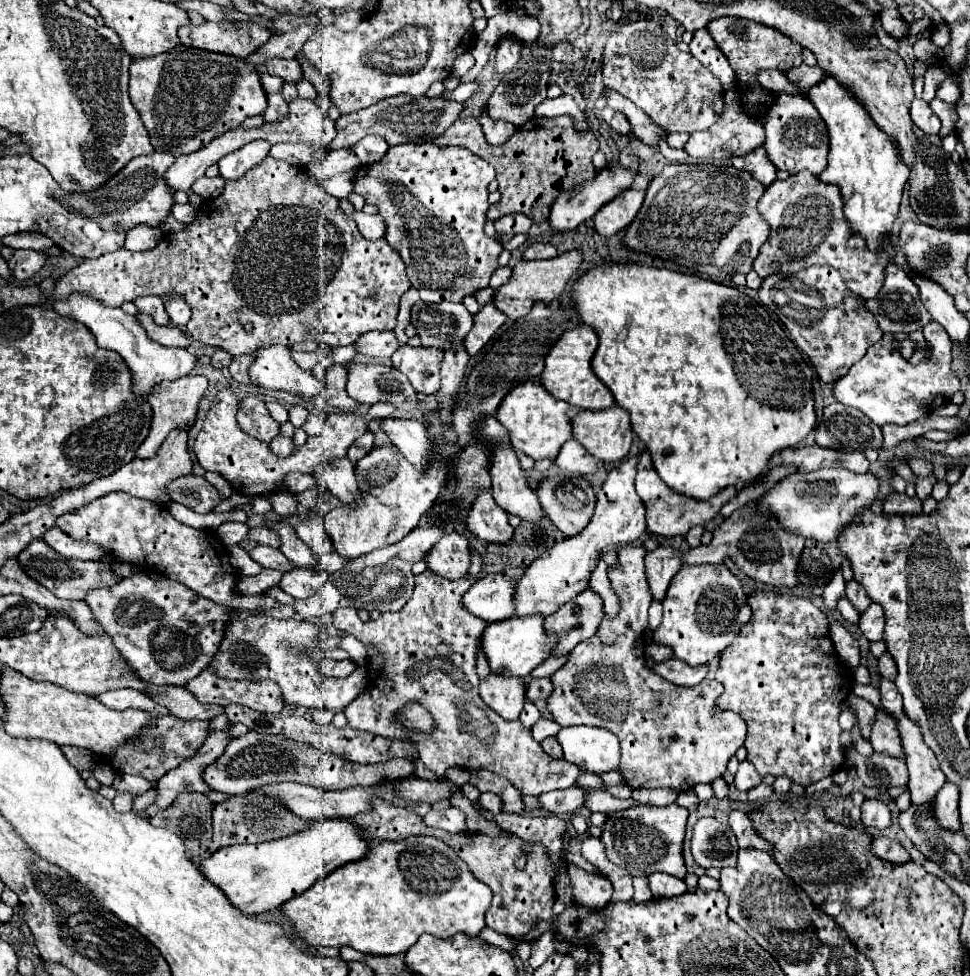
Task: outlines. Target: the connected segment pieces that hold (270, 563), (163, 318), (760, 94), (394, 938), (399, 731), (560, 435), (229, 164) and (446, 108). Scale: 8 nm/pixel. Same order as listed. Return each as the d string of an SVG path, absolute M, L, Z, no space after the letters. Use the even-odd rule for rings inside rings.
M255 545L249 551L249 557L253 561L257 561L261 567L269 567L269 569L281 569L281 571L291 571L291 563L285 559L285 555L279 549L273 547L265 547L265 545Z
M139 297L133 303L139 309L139 313L151 315L157 325L167 325L169 323L169 315L165 311L163 299L159 299L159 297Z
M715 19L715 23L709 23L707 29L711 31L713 39L717 41L719 49L725 53L725 57L729 59L733 71L735 71L735 87L739 91L741 97L741 107L745 111L745 115L749 117L765 117L769 107L775 101L775 95L771 91L767 91L759 79L757 79L757 71L765 71L765 69L779 69L781 73L791 71L793 67L801 65L801 51L803 47L799 43L795 43L793 39L789 39L787 35L783 35L781 31L775 31L773 27L767 27L763 23L755 23L753 37L743 37L741 39L741 19Z
M411 835L401 841L375 841L367 859L347 863L339 867L339 871L315 881L303 895L289 899L283 905L283 913L309 945L349 945L361 953L397 955L405 953L423 933L435 937L453 937L455 933L479 935L485 927L489 905L491 889L475 879L467 863L459 859L447 843L431 835Z
M421 573L415 575L415 591L413 597L407 601L407 605L397 613L381 613L379 619L363 623L357 613L353 613L353 607L345 607L333 613L333 625L345 633L355 635L367 645L369 661L367 661L367 675L373 681L371 693L359 697L351 705L345 707L345 715L349 719L349 725L355 729L371 731L375 735L387 735L391 739L409 739L419 753L419 759L429 767L437 777L445 775L445 769L449 767L461 767L467 771L491 771L495 775L501 775L509 779L523 795L541 795L553 789L567 789L575 785L579 777L579 767L567 763L565 759L553 759L543 751L543 747L533 739L531 729L525 727L521 721L505 721L501 715L491 711L483 699L479 697L479 677L475 671L475 659L477 659L477 643L479 635L485 627L485 621L471 615L463 607L463 593L475 583L475 577L465 577L457 581L449 581L437 573ZM409 703L423 705L433 721L435 727L427 735L407 731L399 719L397 711L403 709Z
M521 383L513 387L497 409L497 419L509 429L513 449L539 461L539 459L555 459L565 441L571 439L571 425L567 419L569 405L565 401L555 399L547 393L539 383Z
M251 141L237 151L225 155L217 165L219 173L225 181L235 181L241 179L249 169L257 167L267 155L269 155L271 145L267 141Z
M395 95L389 99L383 99L367 109L341 115L335 123L337 137L331 141L329 149L351 149L357 141L361 141L367 135L385 137L385 141L391 147L401 145L401 143L425 143L429 139L433 141L435 135L441 135L457 119L461 109L463 109L463 103L445 101L443 97L429 99L423 95L419 99L411 99L409 95Z

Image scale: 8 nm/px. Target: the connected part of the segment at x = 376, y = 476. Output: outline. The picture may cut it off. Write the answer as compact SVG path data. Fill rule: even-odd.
M395 445L375 447L361 461L357 461L355 475L365 503L361 507L341 505L337 509L331 509L323 517L323 525L333 541L333 549L347 561L353 561L373 549L399 543L405 535L409 535L419 525L421 517L427 515L429 509L435 505L441 487L447 481L445 465L437 465L435 461L427 475L419 475L411 467L411 463L403 459Z

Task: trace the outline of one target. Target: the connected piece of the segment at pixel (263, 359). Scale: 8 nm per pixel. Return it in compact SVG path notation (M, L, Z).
M273 345L269 349L257 351L255 361L249 367L251 383L267 389L299 393L309 399L319 397L323 391L323 381L317 379L311 371L295 365L289 353L291 349L283 345Z

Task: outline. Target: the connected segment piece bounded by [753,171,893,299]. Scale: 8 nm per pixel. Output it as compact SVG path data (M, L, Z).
M801 171L785 181L777 179L771 183L759 199L757 209L771 229L767 243L763 243L753 261L753 271L759 277L765 279L773 273L795 273L809 265L831 265L841 273L845 285L861 299L875 297L879 287L883 287L883 267L891 261L893 247L887 239L885 251L875 255L867 251L859 235L851 235L851 229L843 219L843 199L837 187L829 187L809 171Z

